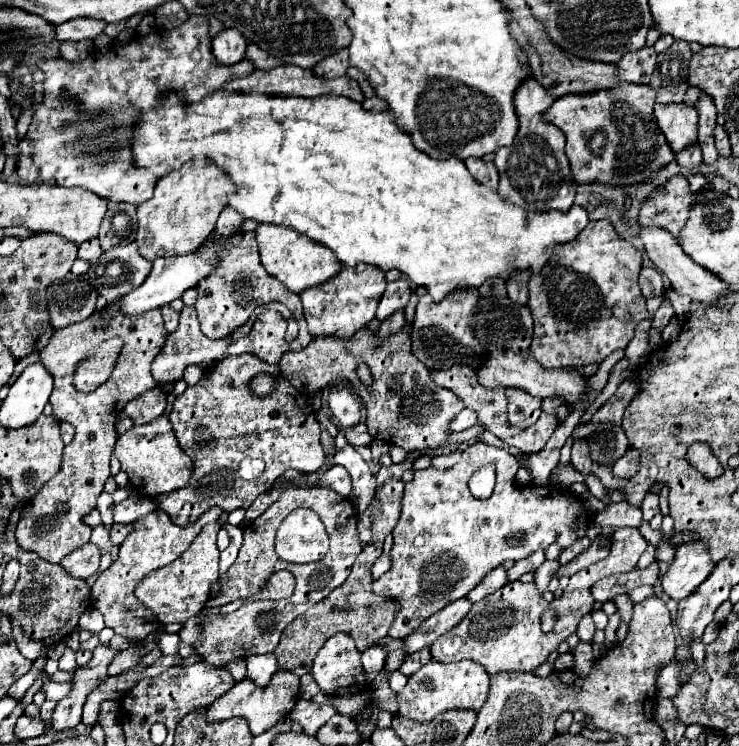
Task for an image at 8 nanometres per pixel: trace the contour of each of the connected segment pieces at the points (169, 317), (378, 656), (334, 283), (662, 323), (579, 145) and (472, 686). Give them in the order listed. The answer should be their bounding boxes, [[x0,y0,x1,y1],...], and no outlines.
[[161,306,179,332],[361,646,387,682],[301,264,387,338],[653,302,673,332],[543,84,675,184],[397,660,489,722]]

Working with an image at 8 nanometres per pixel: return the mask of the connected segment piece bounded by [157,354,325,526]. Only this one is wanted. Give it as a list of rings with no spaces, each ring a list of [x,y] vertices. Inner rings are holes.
[[[255,354],[229,356],[213,370],[205,372],[199,384],[189,386],[181,396],[175,398],[169,420],[179,445],[183,446],[187,456],[193,458],[193,476],[185,488],[175,490],[169,496],[159,496],[157,502],[159,508],[163,508],[177,526],[187,526],[195,522],[207,508],[213,506],[219,506],[229,512],[233,512],[235,508],[247,510],[261,492],[269,490],[271,484],[279,476],[283,476],[285,470],[295,468],[299,472],[315,472],[323,466],[325,454],[319,444],[321,426],[305,396],[301,396],[301,392],[291,388],[291,384],[287,382],[279,382],[277,390],[265,398],[249,394],[247,384],[259,372],[279,376],[279,366],[267,364]]]

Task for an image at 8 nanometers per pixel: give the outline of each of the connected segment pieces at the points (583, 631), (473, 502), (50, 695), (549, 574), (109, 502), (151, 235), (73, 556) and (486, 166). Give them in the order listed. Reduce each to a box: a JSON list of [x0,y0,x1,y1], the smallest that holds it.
[[577,614,595,642],[373,442,595,638],[41,682,71,701],[535,560,559,594],[97,492,113,530],[137,156,235,260],[59,542,99,578],[465,158,499,190]]

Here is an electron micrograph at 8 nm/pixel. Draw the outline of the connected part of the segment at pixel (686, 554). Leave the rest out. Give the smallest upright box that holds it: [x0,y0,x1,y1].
[661,544,713,602]

